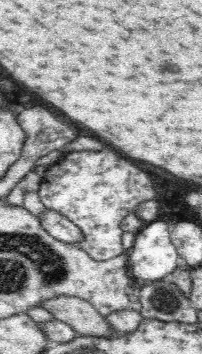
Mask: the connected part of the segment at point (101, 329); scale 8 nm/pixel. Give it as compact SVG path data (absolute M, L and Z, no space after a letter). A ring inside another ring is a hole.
M52 297L41 303L54 319L67 323L78 334L87 336L109 336L111 327L105 316L80 297Z

